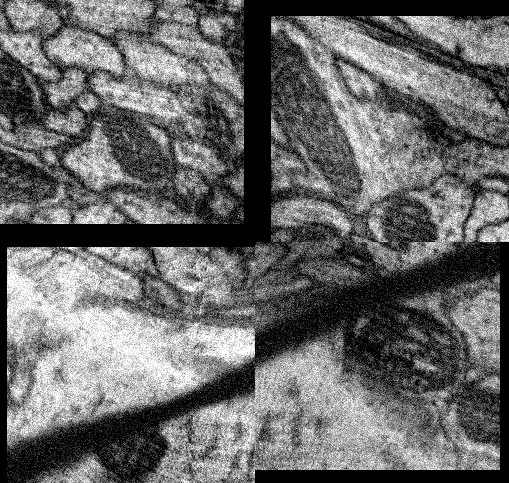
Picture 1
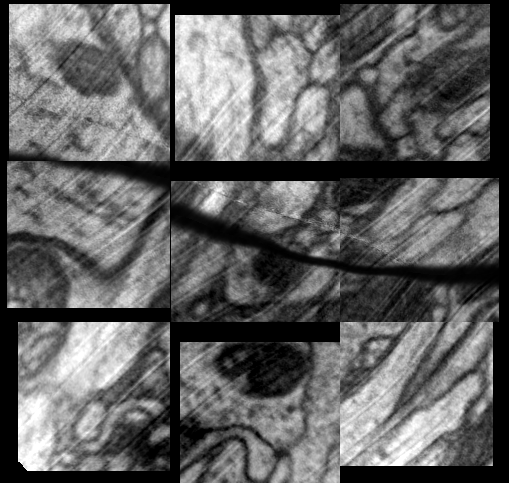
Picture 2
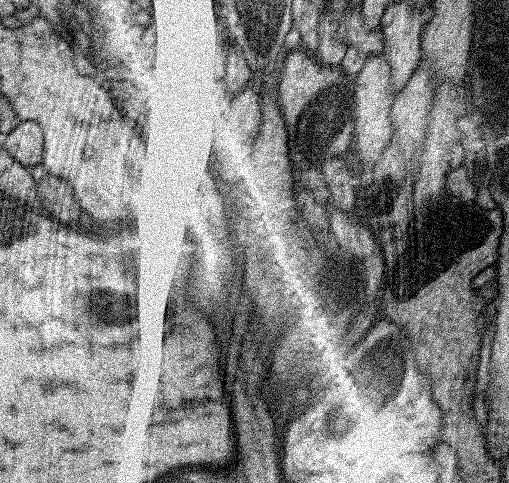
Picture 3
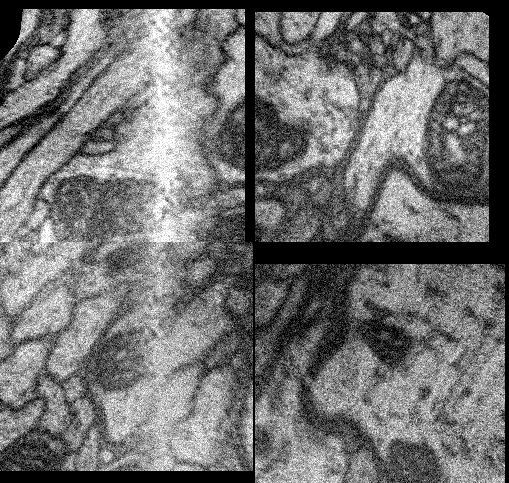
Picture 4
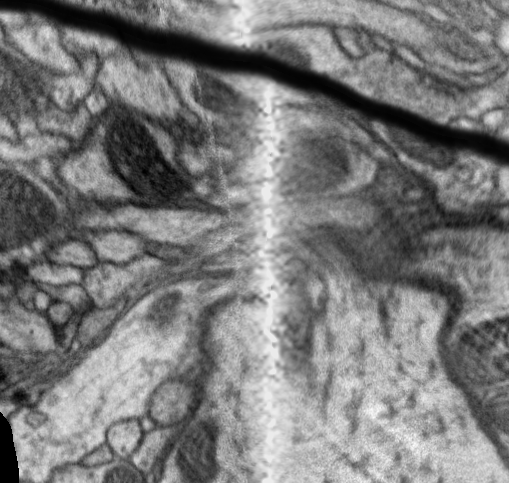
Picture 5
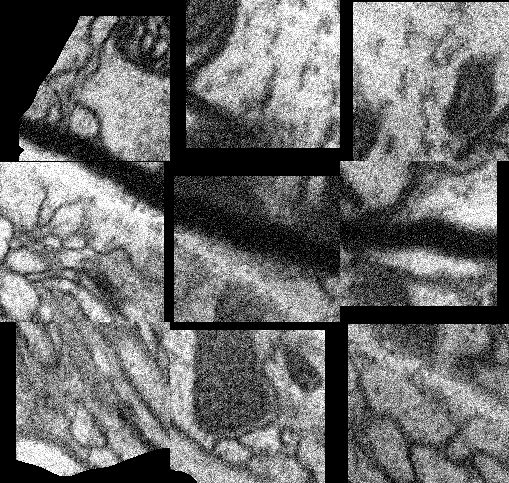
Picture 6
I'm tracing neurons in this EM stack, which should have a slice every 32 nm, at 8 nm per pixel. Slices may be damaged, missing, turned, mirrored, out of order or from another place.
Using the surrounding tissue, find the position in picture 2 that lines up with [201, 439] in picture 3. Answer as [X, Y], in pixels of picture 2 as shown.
[98, 240]

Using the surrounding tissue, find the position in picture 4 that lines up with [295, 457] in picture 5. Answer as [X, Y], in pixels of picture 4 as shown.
[468, 373]

